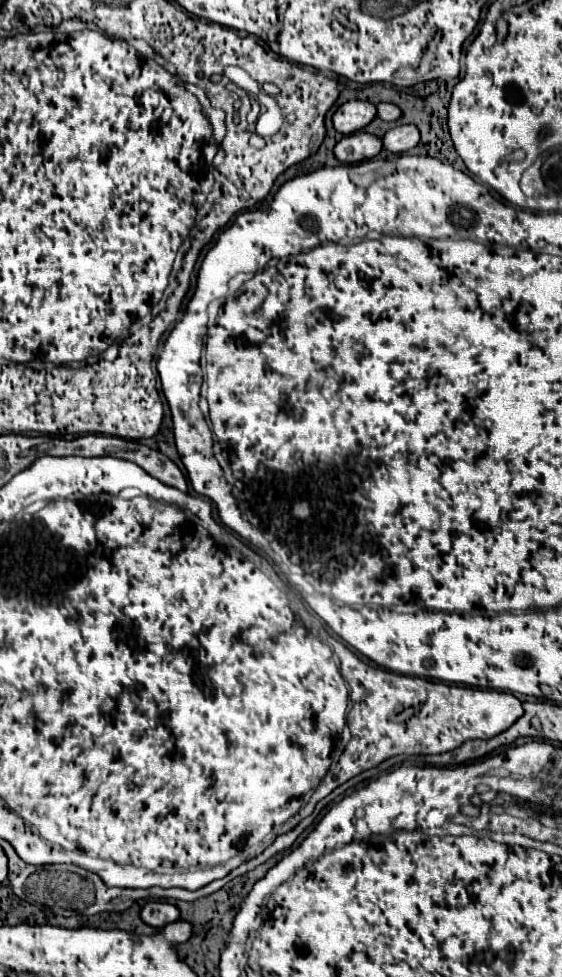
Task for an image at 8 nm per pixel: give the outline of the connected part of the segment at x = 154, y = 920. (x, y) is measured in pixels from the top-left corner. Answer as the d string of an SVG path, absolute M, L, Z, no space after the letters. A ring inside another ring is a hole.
M149 900L141 910L143 922L147 922L149 926L155 926L155 928L163 928L169 922L179 920L179 916L181 916L179 908L175 904L163 902L163 900Z

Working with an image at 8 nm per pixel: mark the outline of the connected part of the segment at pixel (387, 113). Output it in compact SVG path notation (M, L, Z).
M377 104L377 116L381 120L397 120L401 116L401 110L395 104Z

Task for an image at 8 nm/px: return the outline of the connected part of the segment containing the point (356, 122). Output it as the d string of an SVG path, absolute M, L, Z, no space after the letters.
M351 100L339 106L339 110L333 114L333 126L341 134L353 134L361 128L365 128L369 122L375 120L375 106L371 102L363 100Z

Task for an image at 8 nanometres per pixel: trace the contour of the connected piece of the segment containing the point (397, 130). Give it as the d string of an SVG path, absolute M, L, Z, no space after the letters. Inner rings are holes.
M405 124L405 126L395 126L389 130L383 138L383 146L395 154L407 152L419 144L419 128L415 124Z

